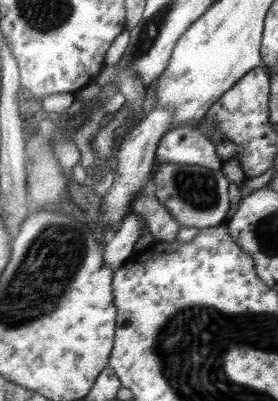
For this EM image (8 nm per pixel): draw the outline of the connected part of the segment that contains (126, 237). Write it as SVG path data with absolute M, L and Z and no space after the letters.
M130 212L120 223L117 234L111 238L110 242L104 243L103 260L107 262L107 266L111 266L113 273L134 253L135 243L139 239L142 226L145 224L139 220L137 214Z

